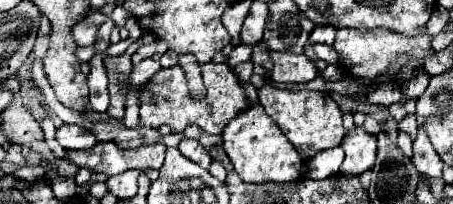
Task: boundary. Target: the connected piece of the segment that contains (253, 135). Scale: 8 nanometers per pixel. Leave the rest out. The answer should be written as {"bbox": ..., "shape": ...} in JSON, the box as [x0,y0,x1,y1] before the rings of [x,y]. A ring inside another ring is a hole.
{"bbox":[221,106,303,184],"shape":[[[249,106],[243,114],[239,114],[229,122],[229,126],[223,130],[221,136],[225,142],[225,152],[243,182],[249,184],[293,182],[301,178],[303,160],[299,158],[291,142],[285,138],[285,134],[265,114],[263,106]]]}

